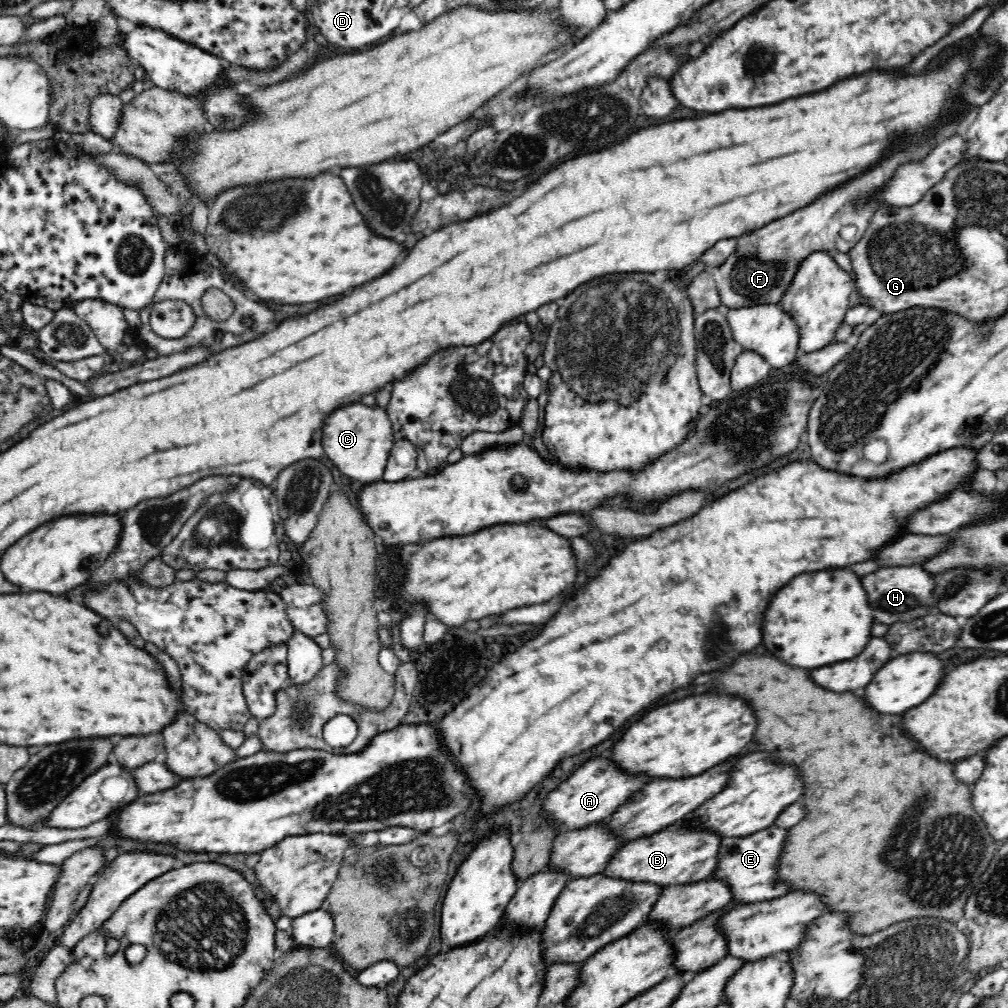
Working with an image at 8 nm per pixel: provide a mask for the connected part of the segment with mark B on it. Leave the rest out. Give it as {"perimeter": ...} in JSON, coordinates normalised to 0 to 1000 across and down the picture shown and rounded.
{"perimeter":[[[684,809],[657,824],[623,833],[605,853],[599,866],[605,870],[653,876],[659,880],[688,875],[708,866],[716,833],[716,828],[689,817]]]}

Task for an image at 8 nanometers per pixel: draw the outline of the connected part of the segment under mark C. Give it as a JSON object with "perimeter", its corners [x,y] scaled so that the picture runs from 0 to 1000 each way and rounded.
{"perimeter":[[[347,401],[333,407],[323,417],[319,435],[323,452],[329,456],[331,462],[344,473],[364,481],[380,477],[381,466],[392,438],[383,409],[379,405],[365,405],[359,401]]]}

